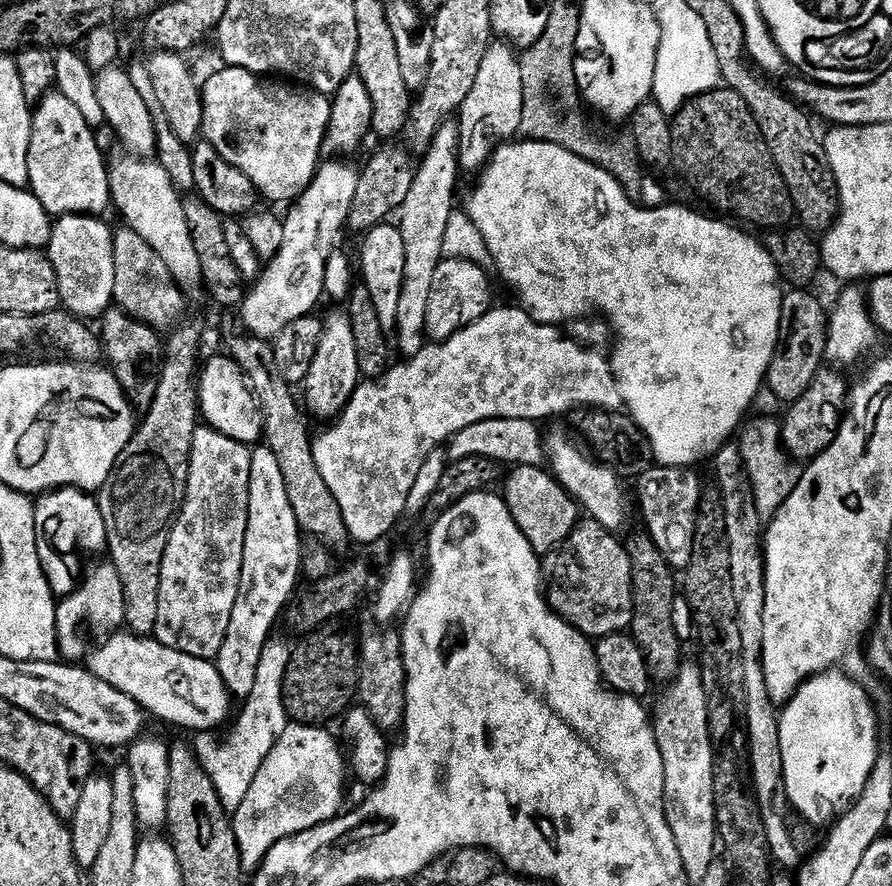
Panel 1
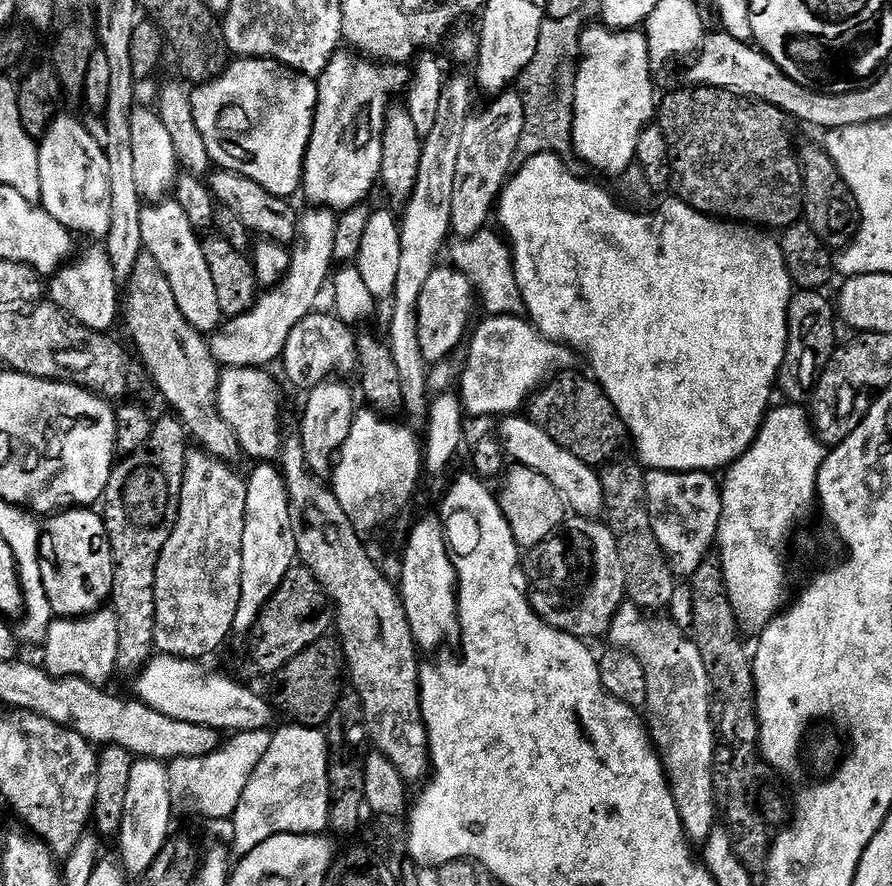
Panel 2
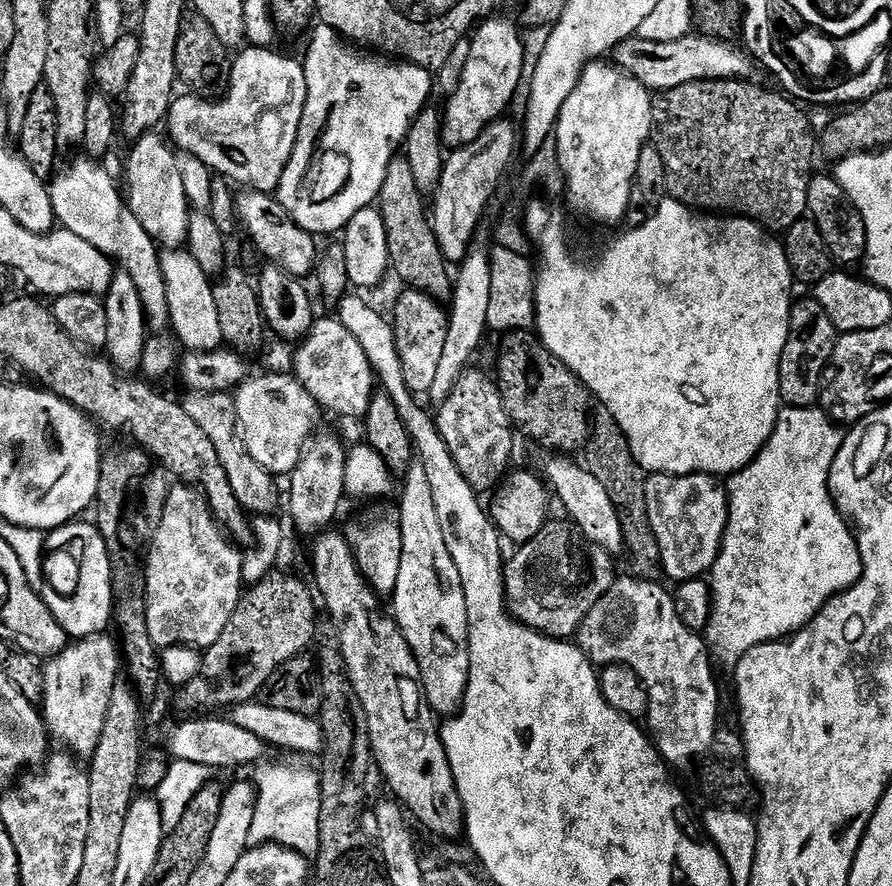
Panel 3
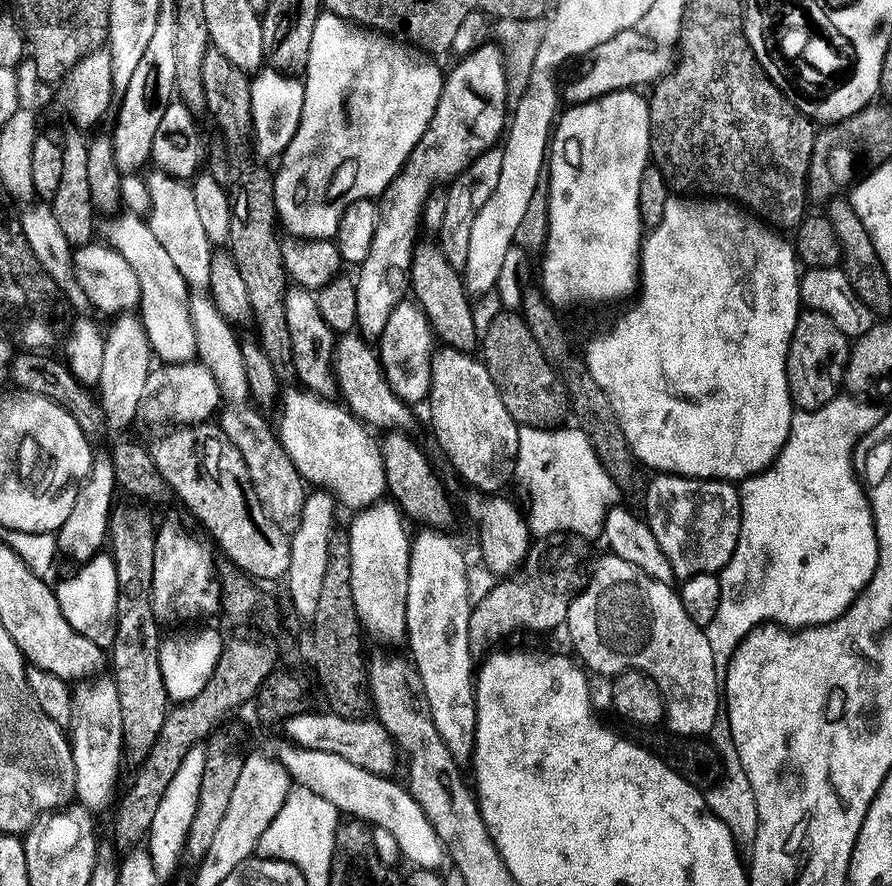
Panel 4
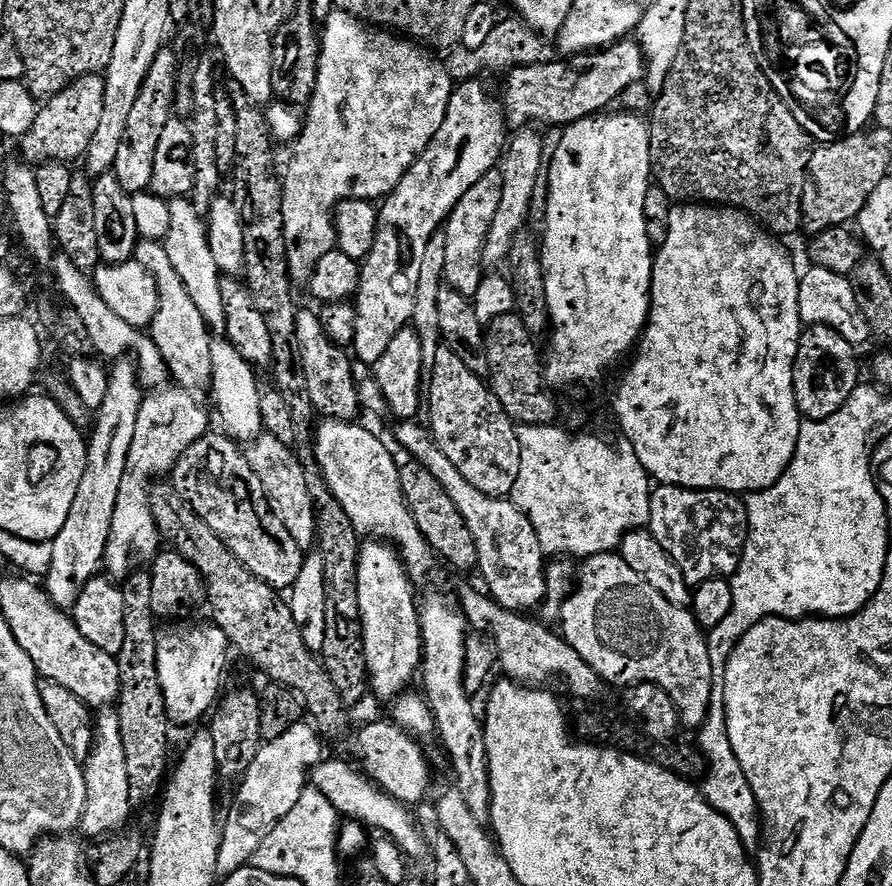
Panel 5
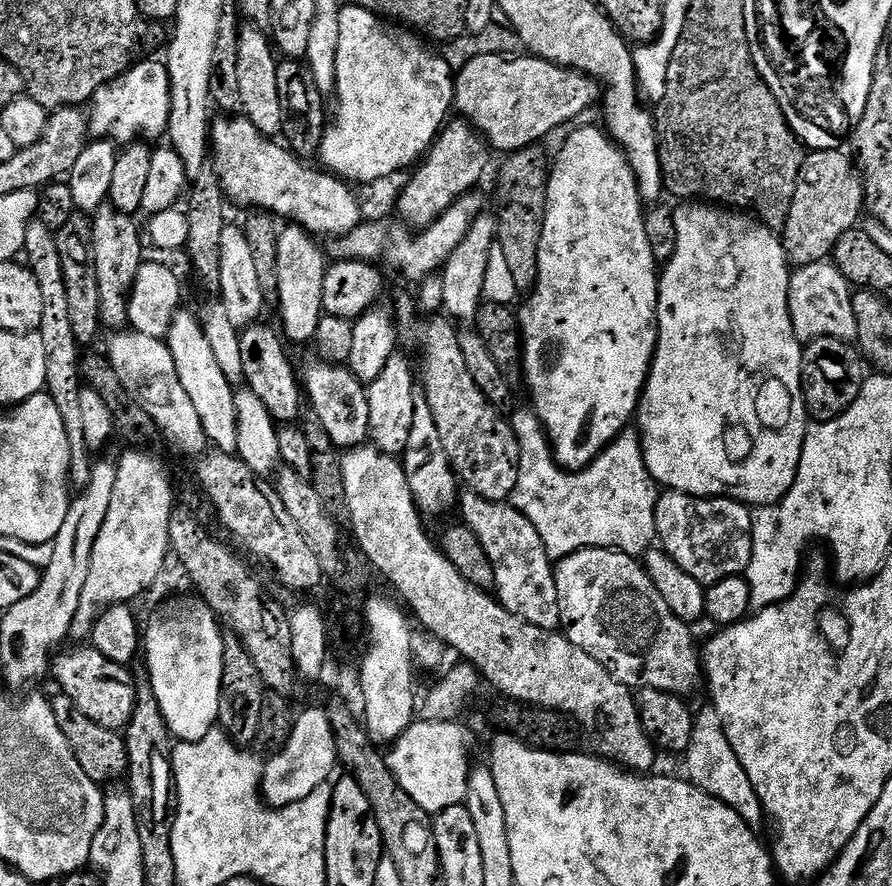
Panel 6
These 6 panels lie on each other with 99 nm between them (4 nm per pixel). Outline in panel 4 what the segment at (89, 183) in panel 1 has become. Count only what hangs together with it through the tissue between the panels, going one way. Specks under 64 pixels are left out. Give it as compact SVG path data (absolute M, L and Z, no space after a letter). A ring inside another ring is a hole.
M113 215L113 220L103 221L102 236L107 247L112 248L126 262L130 262L140 287L138 315L146 326L155 359L164 364L190 364L197 359L194 322L190 314L192 296L186 278L178 274L178 266L166 254L162 242L154 238L154 230L148 227L147 219L136 216Z

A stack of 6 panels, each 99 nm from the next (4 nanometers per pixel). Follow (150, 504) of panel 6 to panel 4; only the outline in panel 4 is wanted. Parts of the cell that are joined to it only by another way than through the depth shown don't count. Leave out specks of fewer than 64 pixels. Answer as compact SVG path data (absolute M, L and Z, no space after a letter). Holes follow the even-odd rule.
M193 362L153 367L146 382L142 409L145 417L148 415L152 420L165 420L168 426L191 426L211 421L221 408L220 386L204 364Z

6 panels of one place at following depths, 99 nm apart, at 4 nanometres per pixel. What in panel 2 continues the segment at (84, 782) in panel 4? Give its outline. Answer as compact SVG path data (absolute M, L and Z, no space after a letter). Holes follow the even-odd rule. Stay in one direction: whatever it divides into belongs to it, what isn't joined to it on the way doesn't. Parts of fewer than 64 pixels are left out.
M104 606L86 616L53 619L42 645L42 667L51 676L73 676L97 686L107 685L111 676L117 675L118 618L111 607Z

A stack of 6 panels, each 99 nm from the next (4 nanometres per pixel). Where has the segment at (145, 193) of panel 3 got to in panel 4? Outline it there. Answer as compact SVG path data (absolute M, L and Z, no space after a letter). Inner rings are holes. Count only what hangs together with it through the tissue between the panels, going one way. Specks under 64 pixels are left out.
M159 170L153 173L148 180L148 204L152 207L146 213L148 227L154 230L154 238L162 242L162 247L166 254L170 254L174 266L178 266L178 274L186 278L189 289L207 289L214 246L210 238L206 238L206 230L198 215L198 206L194 203L192 184L176 180L170 174Z

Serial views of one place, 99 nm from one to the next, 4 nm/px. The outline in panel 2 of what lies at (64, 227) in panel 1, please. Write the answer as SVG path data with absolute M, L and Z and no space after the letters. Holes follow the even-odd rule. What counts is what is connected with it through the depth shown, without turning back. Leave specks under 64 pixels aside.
M107 247L88 248L78 256L51 277L51 303L57 304L70 318L82 322L82 326L111 333L122 312L122 292L121 289L116 289L118 281L114 274L114 266L108 257Z

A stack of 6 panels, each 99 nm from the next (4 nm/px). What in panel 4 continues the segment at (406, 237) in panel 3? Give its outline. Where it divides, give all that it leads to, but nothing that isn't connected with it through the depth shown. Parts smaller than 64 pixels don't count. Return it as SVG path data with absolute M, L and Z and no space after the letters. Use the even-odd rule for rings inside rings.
M417 243L412 258L411 295L426 314L436 339L445 348L469 354L477 351L482 340L481 329L476 329L476 316L472 313L473 297L468 295L461 269L450 266L439 243Z

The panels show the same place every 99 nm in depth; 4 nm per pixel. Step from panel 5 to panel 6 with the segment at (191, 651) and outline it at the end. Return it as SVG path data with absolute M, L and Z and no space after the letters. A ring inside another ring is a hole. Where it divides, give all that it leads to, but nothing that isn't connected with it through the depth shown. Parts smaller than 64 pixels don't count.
M191 594L192 596L184 596L181 600L168 600L152 617L149 618L148 624L142 628L142 656L143 659L148 659L147 679L150 681L154 690L154 698L158 698L158 706L162 706L162 718L166 718L166 726L169 732L177 741L187 742L190 740L201 740L206 738L206 734L210 734L210 730L217 727L218 724L218 698L222 694L222 654L224 653L224 637L225 633L220 632L222 629L221 621L218 619L215 612L212 611L210 605L201 600L199 595Z

